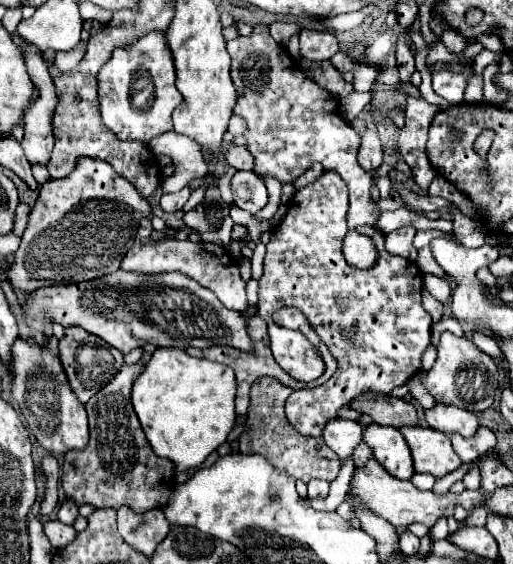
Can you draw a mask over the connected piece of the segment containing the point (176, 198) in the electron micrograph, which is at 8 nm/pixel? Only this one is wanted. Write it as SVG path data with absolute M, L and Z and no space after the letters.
M189 187L181 189L179 193L167 193L167 195L163 195L163 197L161 197L161 207L163 207L163 211L167 211L167 213L181 211L183 205L187 203L189 195L191 195L191 189L189 189Z

